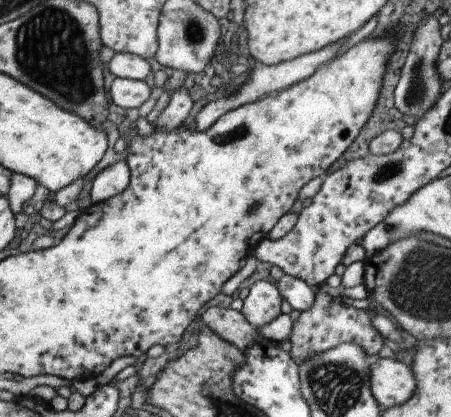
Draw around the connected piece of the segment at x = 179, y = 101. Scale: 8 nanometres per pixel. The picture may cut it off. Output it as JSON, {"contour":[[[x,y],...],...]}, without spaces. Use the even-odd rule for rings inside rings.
{"contour":[[[183,85],[172,90],[172,95],[165,100],[161,115],[151,123],[153,128],[174,129],[182,125],[191,110],[191,98]]]}

